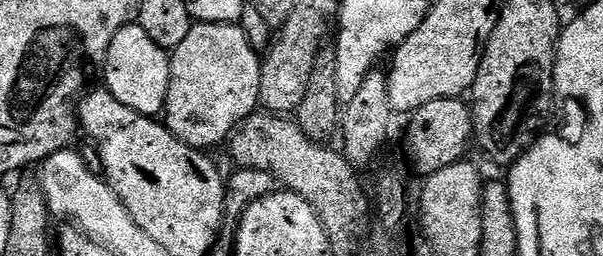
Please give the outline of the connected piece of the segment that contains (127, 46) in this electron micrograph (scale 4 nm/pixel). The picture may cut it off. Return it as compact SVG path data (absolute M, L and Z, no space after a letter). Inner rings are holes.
M137 24L122 26L116 36L112 36L112 44L108 44L108 56L104 63L106 70L105 89L120 100L132 112L140 112L147 116L158 116L166 109L168 84L170 83L170 54L144 32Z

